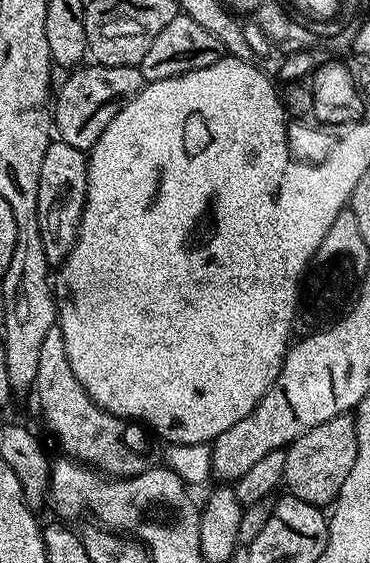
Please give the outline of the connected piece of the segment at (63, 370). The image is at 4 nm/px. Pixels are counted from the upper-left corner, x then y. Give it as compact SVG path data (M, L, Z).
M59 326L50 329L42 340L42 349L38 357L38 377L34 388L34 396L40 402L40 411L44 414L44 423L52 430L54 438L69 459L77 459L87 463L89 467L104 472L105 475L123 477L136 475L140 471L149 471L157 466L158 459L152 455L139 455L128 444L124 436L125 420L110 414L99 407L86 393L86 389L74 375L70 361L66 355L66 341L62 339Z

